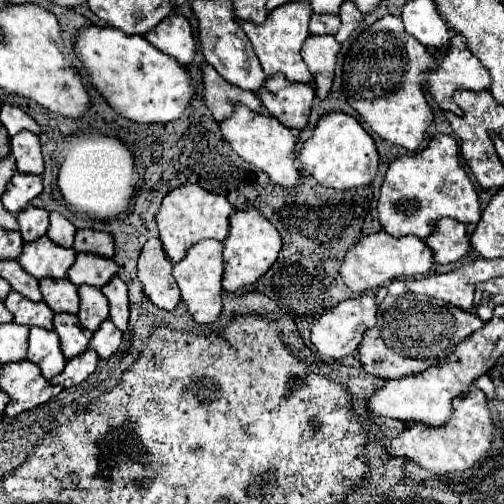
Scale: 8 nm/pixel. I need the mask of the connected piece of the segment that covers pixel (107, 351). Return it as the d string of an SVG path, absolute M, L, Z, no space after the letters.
M105 320L99 330L93 334L89 348L95 350L99 354L101 360L109 360L121 346L123 340L123 332L115 328L115 324L111 320Z

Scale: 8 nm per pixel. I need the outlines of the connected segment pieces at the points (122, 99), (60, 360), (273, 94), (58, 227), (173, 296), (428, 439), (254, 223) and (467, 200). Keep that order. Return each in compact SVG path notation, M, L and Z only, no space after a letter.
M89 26L77 34L75 52L91 74L93 86L111 108L137 124L173 122L181 118L195 98L191 72L169 54L151 46L143 36L127 36L115 28Z
M31 328L27 360L41 368L45 380L51 380L59 372L63 372L63 366L67 364L67 358L63 358L63 352L59 350L57 334L43 328Z
M283 74L267 78L263 90L257 94L263 106L287 128L303 130L311 116L315 90L309 84L289 82Z
M51 212L51 224L49 224L47 236L55 244L59 244L63 248L71 248L73 240L75 240L75 226L67 218L63 218L59 212Z
M147 240L139 256L139 280L149 300L161 310L173 310L181 300L181 292L171 268L173 264L161 246L161 240Z
M471 386L461 400L455 400L455 414L451 416L451 422L437 428L407 424L405 432L401 432L397 438L387 438L387 452L395 458L407 458L438 475L459 474L489 456L495 430L497 426L487 406L487 396L477 386Z
M255 208L237 210L229 218L231 230L229 236L223 240L223 258L225 258L225 272L223 272L223 288L227 292L235 292L247 284L257 282L277 260L281 250L281 236L277 228Z
M437 134L419 154L407 154L393 160L381 186L377 210L383 230L395 238L413 234L425 240L435 232L437 220L445 216L477 224L481 218L479 196L459 160L459 146L455 138Z

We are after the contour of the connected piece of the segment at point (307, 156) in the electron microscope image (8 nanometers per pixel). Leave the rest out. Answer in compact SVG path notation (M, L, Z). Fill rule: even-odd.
M331 112L317 122L313 136L299 152L299 162L301 168L311 174L319 184L335 190L347 190L363 188L373 182L373 178L377 176L379 154L371 134L361 126L357 118L343 112Z

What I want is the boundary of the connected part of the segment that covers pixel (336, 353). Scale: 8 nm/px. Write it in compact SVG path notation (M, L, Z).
M361 294L359 298L353 300L345 300L341 304L337 304L333 310L325 312L315 326L311 328L311 342L315 344L315 348L331 358L343 358L351 352L355 352L363 340L365 330L373 328L377 322L377 302L375 302L375 294Z

